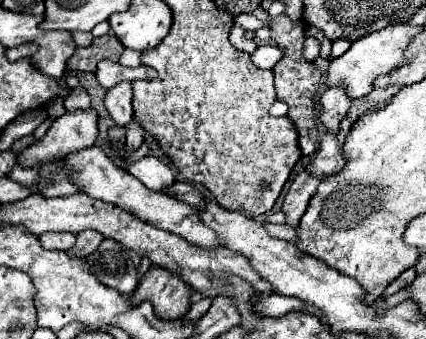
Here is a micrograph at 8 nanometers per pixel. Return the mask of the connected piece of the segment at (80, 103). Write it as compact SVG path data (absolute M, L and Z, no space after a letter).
M74 87L74 89L70 89L64 105L66 105L68 111L74 111L74 109L90 109L90 97L88 97L88 93L82 87Z

